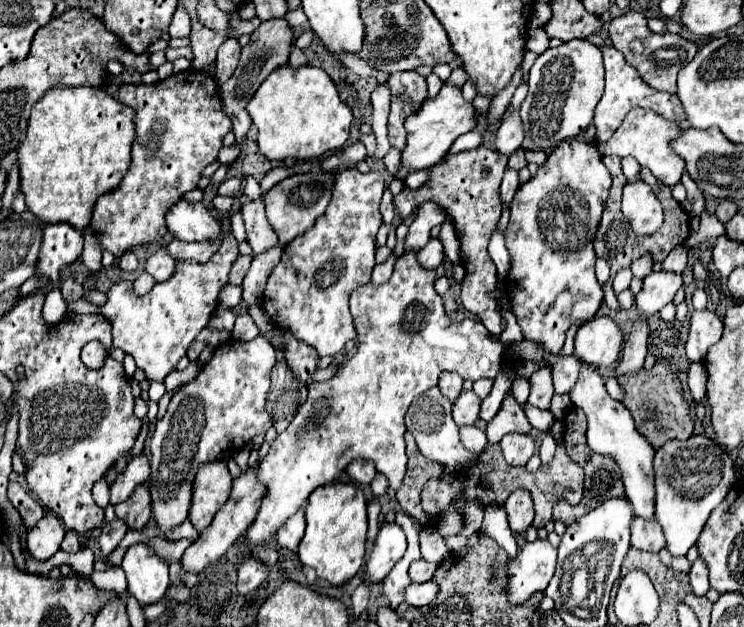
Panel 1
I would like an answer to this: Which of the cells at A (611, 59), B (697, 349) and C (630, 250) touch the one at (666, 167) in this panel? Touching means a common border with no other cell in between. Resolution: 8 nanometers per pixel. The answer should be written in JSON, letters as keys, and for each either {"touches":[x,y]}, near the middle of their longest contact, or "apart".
{"A":{"touches":[631,110]},"B":"apart","C":{"touches":[655,176]}}

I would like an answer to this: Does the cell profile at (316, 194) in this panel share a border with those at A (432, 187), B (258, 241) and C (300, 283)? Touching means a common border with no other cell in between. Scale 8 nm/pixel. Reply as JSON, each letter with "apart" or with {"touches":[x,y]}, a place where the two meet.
{"A":"apart","B":{"touches":[268,221]},"C":{"touches":[318,217]}}

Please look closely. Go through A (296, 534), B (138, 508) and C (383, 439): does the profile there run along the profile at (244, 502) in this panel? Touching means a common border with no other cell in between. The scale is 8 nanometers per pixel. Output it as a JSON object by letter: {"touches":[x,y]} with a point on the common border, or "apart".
{"A":"apart","B":"apart","C":{"touches":[260,499]}}

